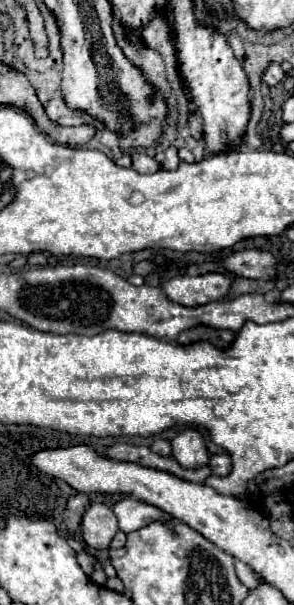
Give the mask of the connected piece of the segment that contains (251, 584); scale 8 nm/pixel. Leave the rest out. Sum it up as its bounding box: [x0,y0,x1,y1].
[235,561,261,589]

